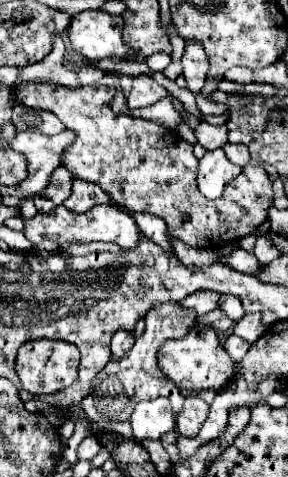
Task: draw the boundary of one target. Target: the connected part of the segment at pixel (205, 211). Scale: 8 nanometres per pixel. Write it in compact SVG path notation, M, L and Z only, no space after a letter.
M26 84L16 90L16 98L20 98L20 104L30 106L30 108L40 108L56 114L68 130L76 132L76 142L64 152L62 164L72 170L76 178L96 182L100 184L116 204L134 210L134 212L150 212L160 216L170 234L180 238L192 248L216 248L226 242L234 242L238 238L244 238L252 230L256 230L266 218L268 218L268 208L272 206L272 182L264 168L248 164L242 168L240 176L232 180L232 186L226 190L224 198L218 200L208 200L204 194L200 194L196 186L196 172L198 172L198 158L192 152L192 144L182 140L178 132L168 130L160 124L142 120L142 118L132 118L124 114L114 114L110 108L110 98L114 96L114 88L78 88L70 90L64 86L48 86L48 84Z

